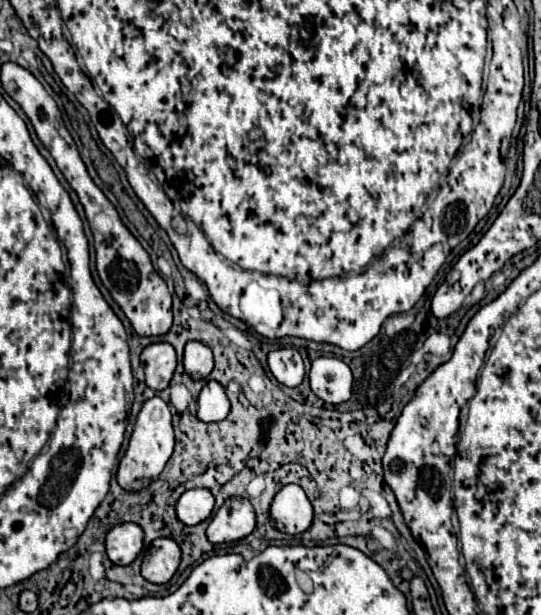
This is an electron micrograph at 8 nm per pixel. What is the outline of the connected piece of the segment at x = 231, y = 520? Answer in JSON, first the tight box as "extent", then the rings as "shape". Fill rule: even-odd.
{"extent":[207,497,255,543],"shape":[[[231,497],[213,515],[207,527],[207,539],[211,543],[231,543],[251,535],[255,529],[255,509],[249,499]]]}

